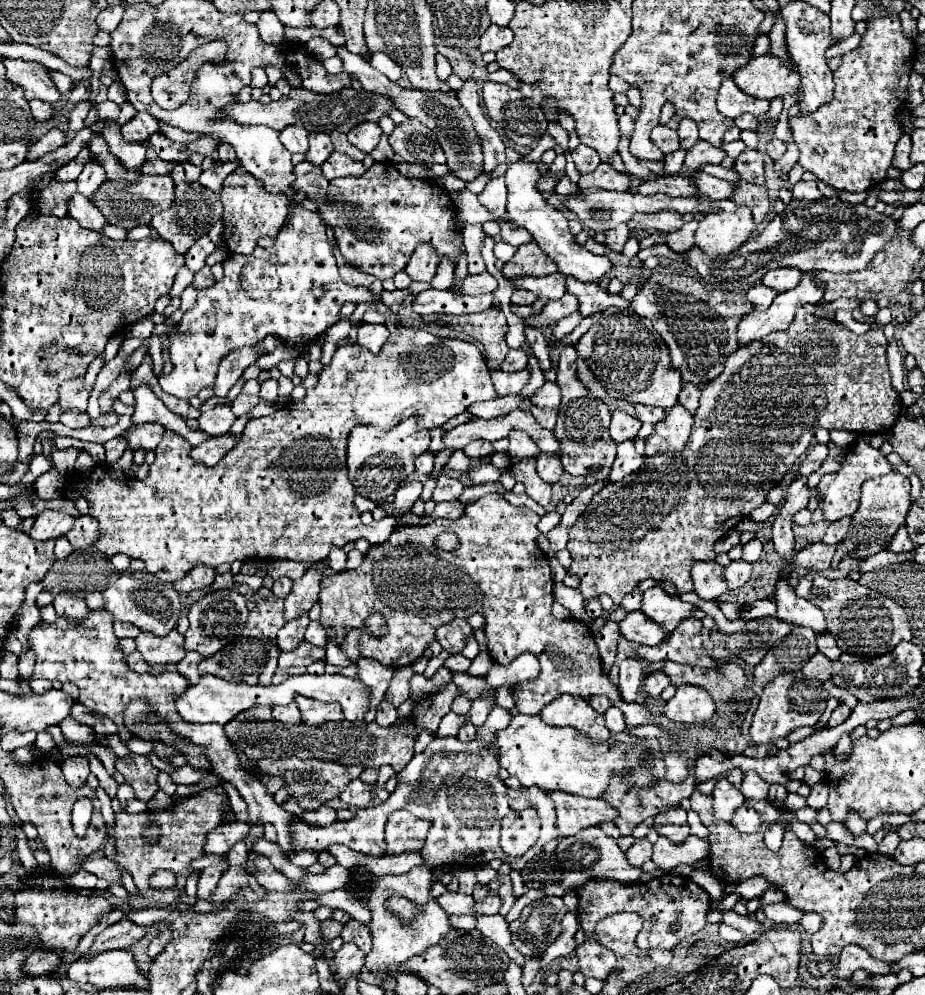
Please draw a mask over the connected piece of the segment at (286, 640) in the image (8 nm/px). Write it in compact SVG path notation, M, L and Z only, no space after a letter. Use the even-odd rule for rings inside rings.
M307 614L297 616L295 620L289 620L289 622L277 632L277 644L279 644L279 650L281 650L281 652L287 652L287 650L297 648L297 644L303 640L303 634L305 634L307 624L309 624Z

